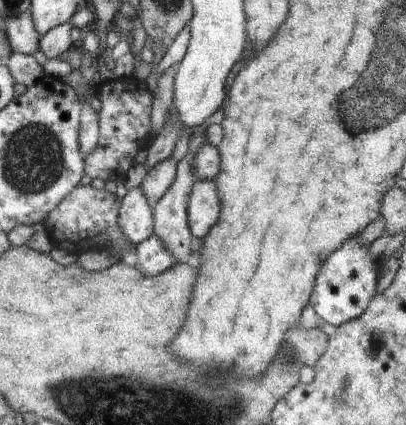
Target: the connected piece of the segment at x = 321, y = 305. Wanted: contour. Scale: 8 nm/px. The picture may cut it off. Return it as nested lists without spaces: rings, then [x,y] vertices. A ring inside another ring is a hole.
[[[356,235],[343,242],[343,246],[339,246],[325,258],[321,270],[315,276],[315,284],[308,303],[315,310],[321,323],[341,326],[345,322],[359,318],[365,312],[371,298],[376,294],[379,276],[378,263],[370,255],[368,246],[361,244],[360,238]]]

